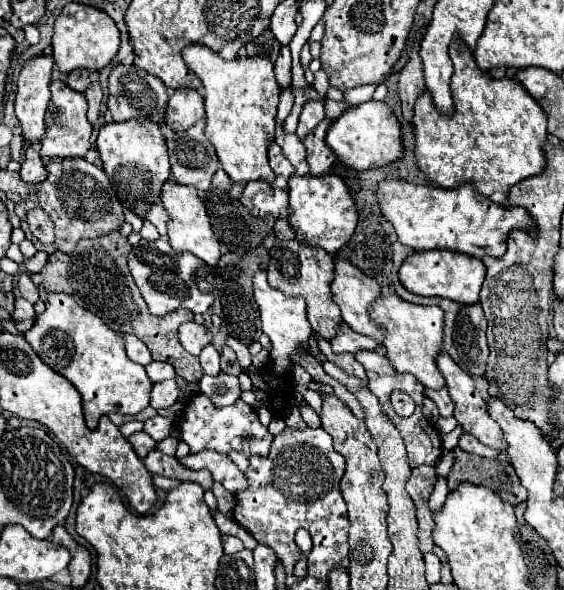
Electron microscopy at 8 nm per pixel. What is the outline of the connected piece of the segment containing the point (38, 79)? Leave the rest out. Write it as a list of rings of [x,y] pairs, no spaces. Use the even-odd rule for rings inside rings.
[[[38,55],[26,61],[16,83],[16,117],[22,123],[24,137],[28,141],[42,139],[46,133],[44,113],[50,101],[50,73],[52,55]]]

